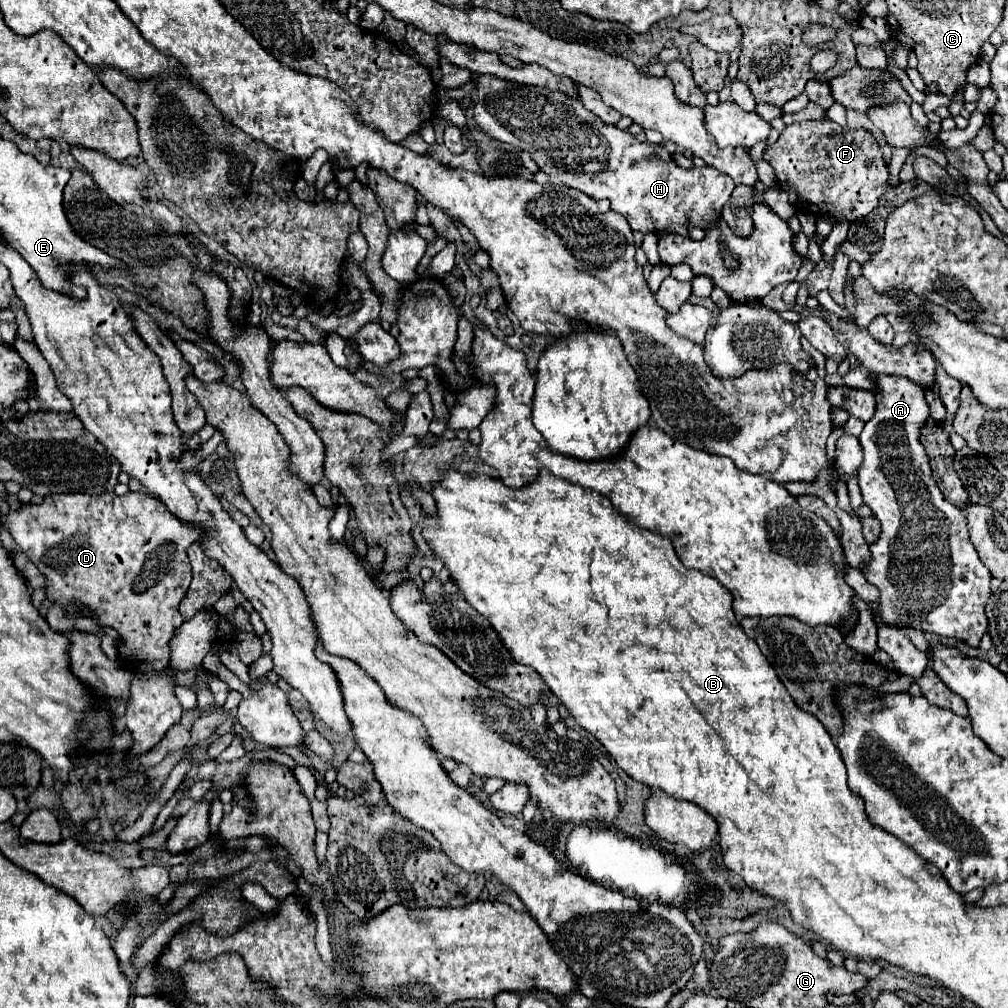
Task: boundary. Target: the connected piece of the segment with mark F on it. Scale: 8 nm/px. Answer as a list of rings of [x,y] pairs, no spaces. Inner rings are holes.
[[[831,119],[787,125],[785,131],[779,135],[779,139],[765,149],[763,159],[775,169],[777,183],[789,195],[791,205],[795,205],[799,211],[809,211],[815,217],[821,215],[833,215],[835,219],[847,217],[853,223],[869,215],[879,205],[879,199],[893,189],[887,185],[889,179],[887,163],[873,135],[867,133],[865,129],[843,129]]]

